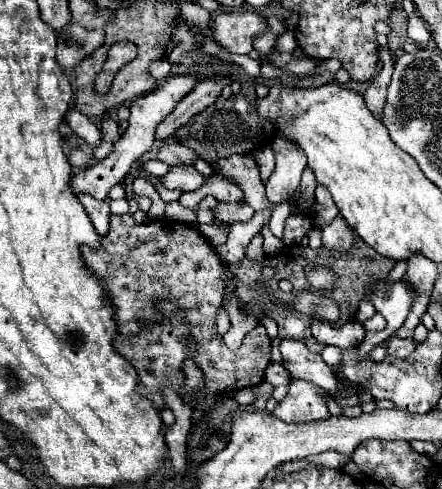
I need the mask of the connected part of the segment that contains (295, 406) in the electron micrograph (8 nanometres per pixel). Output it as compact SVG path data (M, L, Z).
M290 381L288 395L280 401L274 415L278 419L282 419L284 423L308 423L308 421L318 421L318 419L328 419L330 417L324 397L318 395L318 387L308 383L308 381Z

